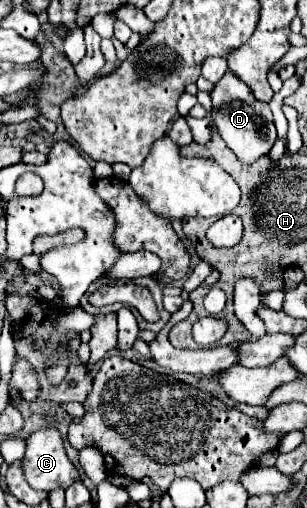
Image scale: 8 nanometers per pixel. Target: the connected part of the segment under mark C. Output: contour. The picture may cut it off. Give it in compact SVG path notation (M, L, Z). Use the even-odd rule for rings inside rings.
M45 426L39 428L37 432L33 432L27 438L27 452L25 452L25 478L31 484L31 488L35 490L55 490L57 486L67 488L73 480L79 480L79 472L77 468L71 464L71 460L67 458L65 452L65 440L61 436L61 432L53 426Z

